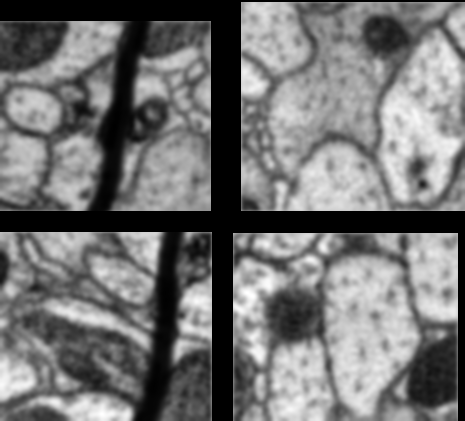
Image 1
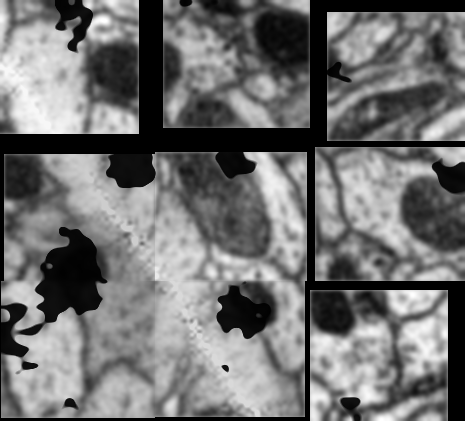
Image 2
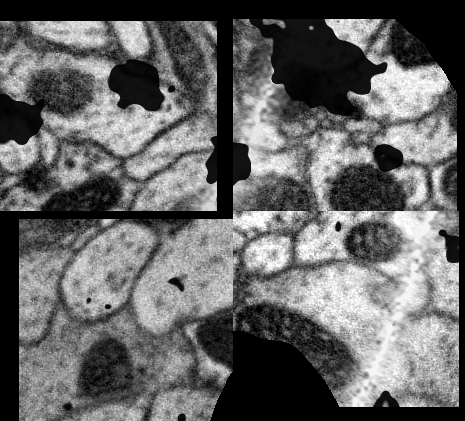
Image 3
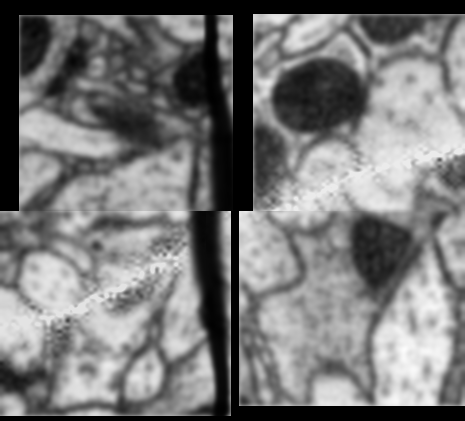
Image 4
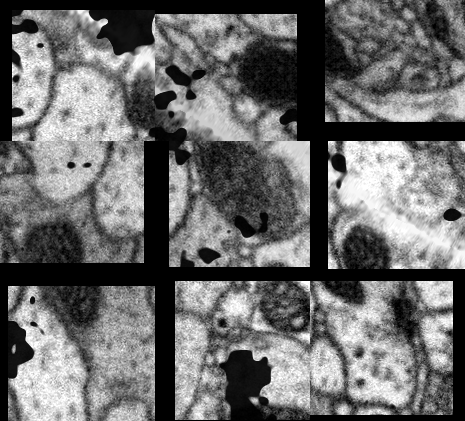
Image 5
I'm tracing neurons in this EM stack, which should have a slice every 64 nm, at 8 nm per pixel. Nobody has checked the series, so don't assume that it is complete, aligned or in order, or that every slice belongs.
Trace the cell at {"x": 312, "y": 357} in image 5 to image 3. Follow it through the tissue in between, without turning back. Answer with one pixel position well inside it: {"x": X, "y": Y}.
{"x": 265, "y": 255}

